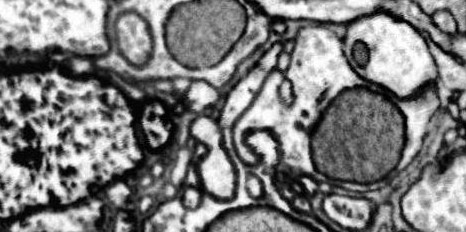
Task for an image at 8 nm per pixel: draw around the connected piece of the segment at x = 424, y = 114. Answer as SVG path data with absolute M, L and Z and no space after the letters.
M428 85L424 87L424 91L416 97L410 97L406 101L396 101L396 107L400 109L400 113L404 115L406 121L406 143L404 143L404 151L400 157L398 167L394 169L394 173L400 173L416 155L422 147L422 139L426 135L426 125L430 121L430 117L438 111L438 95L436 95L436 85Z

